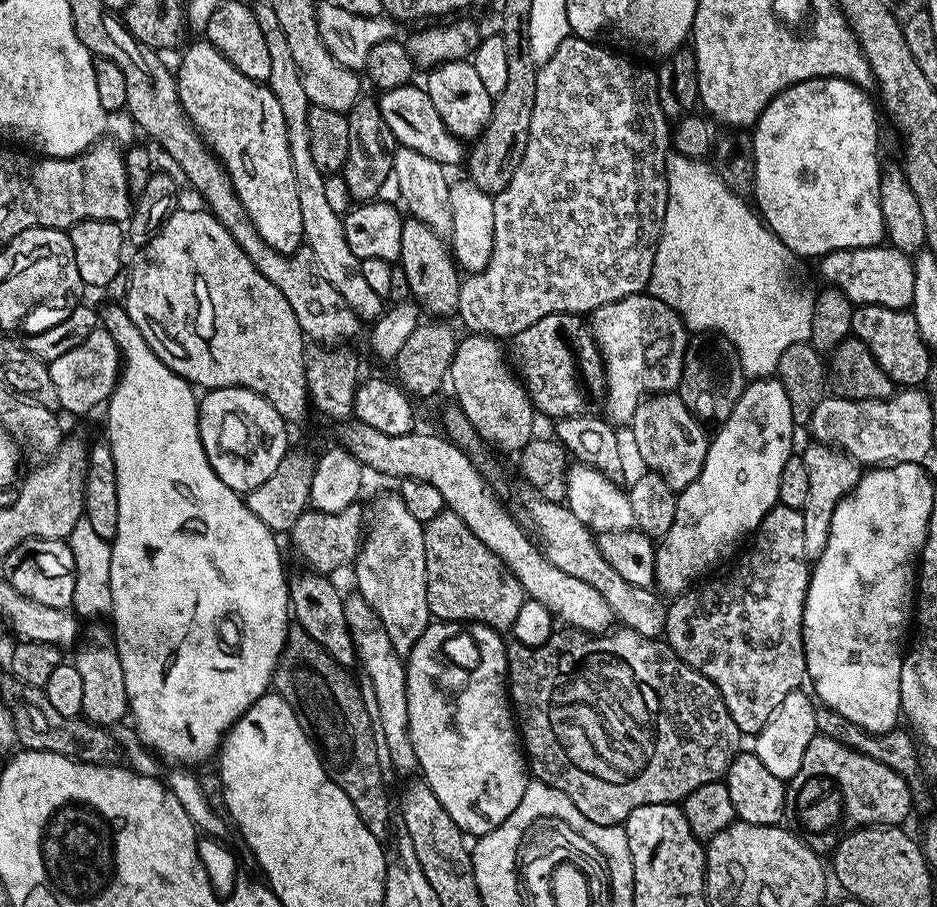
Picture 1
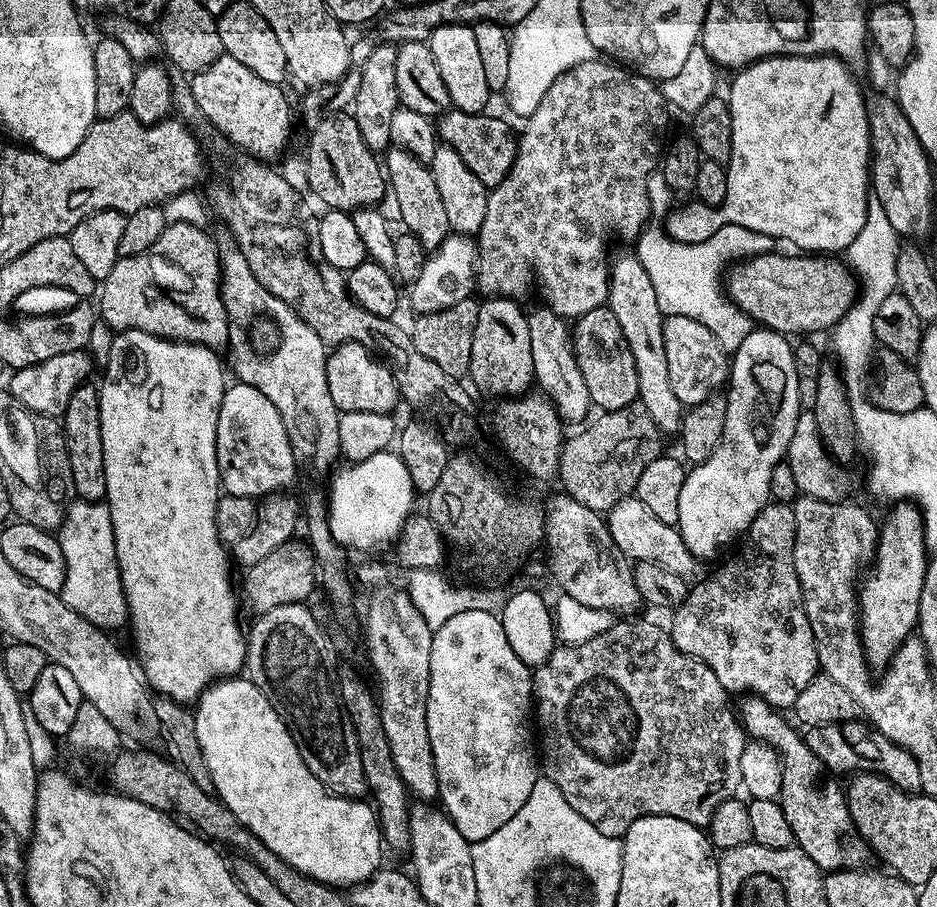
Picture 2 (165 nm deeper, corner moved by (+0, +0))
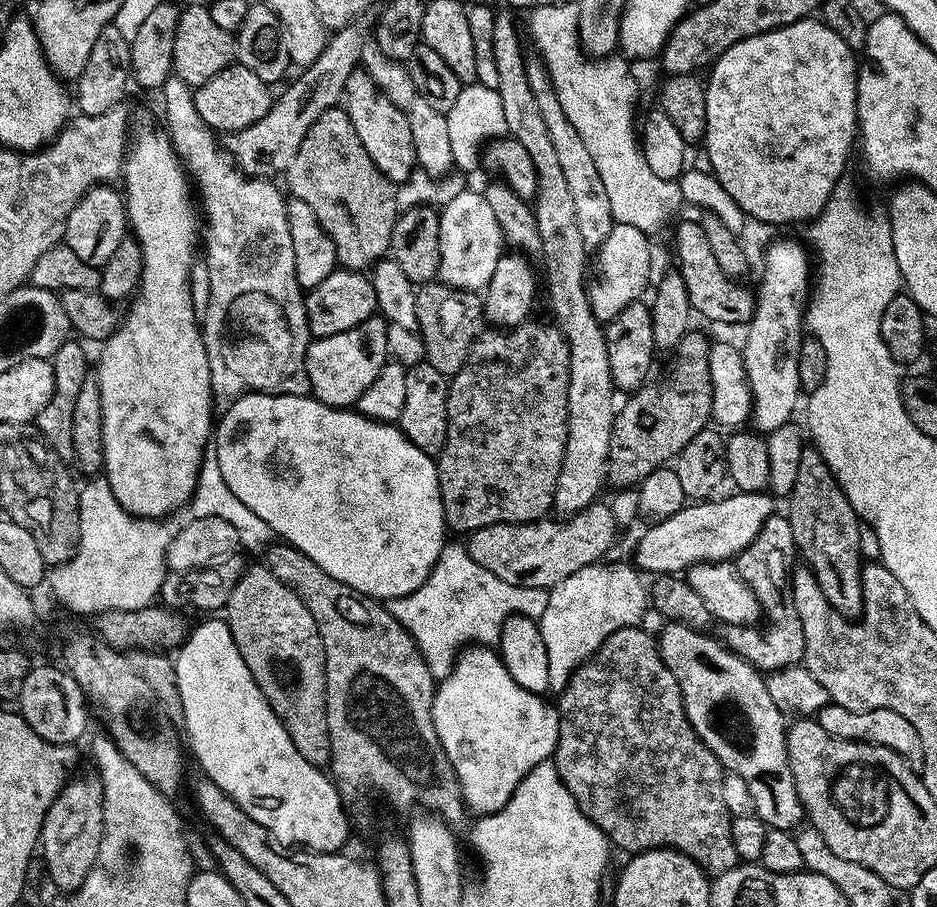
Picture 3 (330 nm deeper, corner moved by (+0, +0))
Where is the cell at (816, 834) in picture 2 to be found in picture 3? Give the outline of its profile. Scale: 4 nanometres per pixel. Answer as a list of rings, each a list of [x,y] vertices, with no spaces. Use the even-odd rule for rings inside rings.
[[[668,622],[663,626],[665,628],[658,632],[660,657],[664,659],[678,682],[688,720],[700,741],[720,760],[725,773],[740,775],[748,781],[750,796],[754,798],[756,806],[754,814],[762,818],[762,822],[767,824],[769,829],[799,829],[805,823],[806,811],[788,761],[785,717],[774,706],[770,690],[766,690],[764,685],[765,677],[753,664],[749,664],[737,652],[733,652],[727,644],[717,637],[716,641],[714,637],[707,636],[707,631],[675,622]]]

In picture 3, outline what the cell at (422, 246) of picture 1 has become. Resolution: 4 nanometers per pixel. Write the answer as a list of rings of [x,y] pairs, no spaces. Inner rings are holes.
[[[363,70],[352,72],[346,80],[342,104],[350,122],[354,122],[354,130],[358,138],[362,138],[362,146],[366,146],[366,154],[370,154],[374,166],[378,166],[378,170],[382,170],[382,174],[386,174],[393,184],[403,186],[411,178],[412,171],[416,172],[418,168],[408,112],[394,106],[394,102],[390,102],[390,98],[378,90],[374,78]]]

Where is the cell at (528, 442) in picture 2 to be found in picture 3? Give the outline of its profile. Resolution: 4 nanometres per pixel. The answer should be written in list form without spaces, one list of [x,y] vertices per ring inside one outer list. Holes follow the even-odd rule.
[[[529,318],[517,328],[481,331],[468,355],[468,361],[451,377],[448,385],[448,433],[436,460],[436,473],[440,483],[440,501],[444,507],[444,522],[449,529],[475,530],[491,524],[530,524],[545,519],[553,511],[555,490],[562,470],[563,454],[567,442],[567,390],[570,385],[570,346],[552,322],[543,324],[537,318]]]

